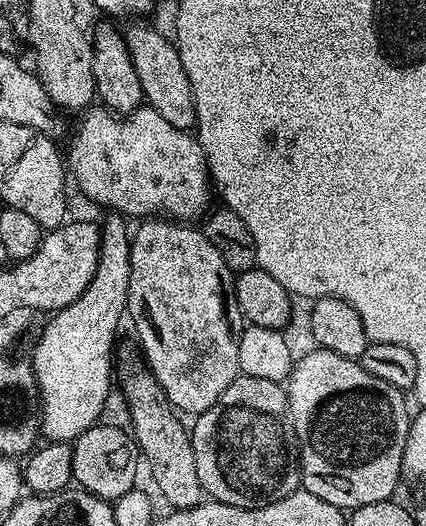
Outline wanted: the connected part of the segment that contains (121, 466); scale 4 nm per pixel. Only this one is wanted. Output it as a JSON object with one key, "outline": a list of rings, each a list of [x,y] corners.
{"outline":[[[96,424],[75,438],[72,445],[72,468],[74,482],[89,494],[98,498],[113,500],[124,496],[124,492],[135,489],[138,478],[138,462],[140,453],[133,433],[125,432],[118,426],[102,426]]]}

